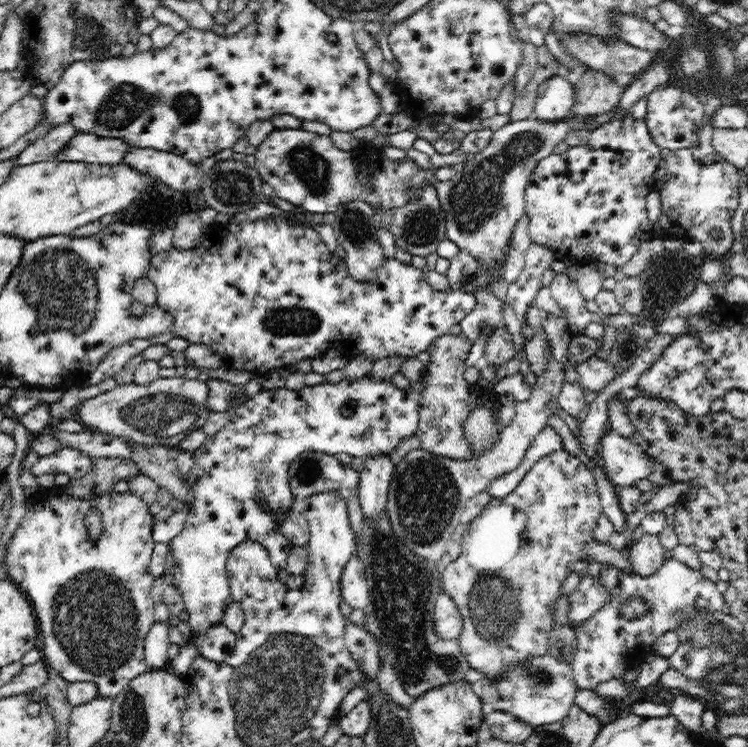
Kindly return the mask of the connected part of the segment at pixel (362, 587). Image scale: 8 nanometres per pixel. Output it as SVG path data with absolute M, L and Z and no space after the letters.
M356 554L348 559L341 574L341 597L353 609L365 610L369 604L370 587L362 559Z

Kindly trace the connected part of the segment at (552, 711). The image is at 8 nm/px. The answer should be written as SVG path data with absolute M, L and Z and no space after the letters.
M547 654L530 658L528 662L516 666L502 680L492 682L481 677L486 681L484 700L492 704L494 711L508 711L533 728L560 722L566 718L570 708L575 704L575 696L579 690L571 666Z

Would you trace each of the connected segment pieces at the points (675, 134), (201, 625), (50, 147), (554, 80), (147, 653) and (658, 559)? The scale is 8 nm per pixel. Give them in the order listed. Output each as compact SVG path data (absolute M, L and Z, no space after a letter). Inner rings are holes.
M666 86L656 88L646 98L643 118L650 140L658 148L669 151L698 148L698 138L704 128L704 108L700 99L687 90Z
M372 371L368 372L366 376L358 380L348 380L343 379L338 382L338 384L329 384L327 381L324 381L322 384L317 386L304 386L300 390L290 390L290 389L281 389L281 390L265 390L261 389L252 394L252 396L244 399L241 403L236 403L233 407L230 407L227 412L228 422L224 428L221 428L217 433L214 433L213 436L207 438L207 440L194 451L194 464L189 470L190 484L192 489L194 489L194 502L192 502L192 508L189 509L186 516L186 525L184 529L176 534L171 540L171 550L169 554L169 564L170 570L173 573L173 585L176 588L180 589L181 596L185 602L185 609L188 611L189 617L187 619L188 628L191 632L191 637L184 643L182 642L179 645L179 653L173 660L170 661L170 668L172 668L173 676L182 677L184 674L187 674L190 670L190 666L202 656L198 645L196 645L196 640L206 634L210 628L218 626L218 624L223 624L224 613L226 608L232 604L232 595L230 587L228 586L227 578L227 568L225 567L225 560L229 555L229 552L232 550L233 546L236 546L239 542L243 540L250 539L254 542L260 543L268 552L270 558L271 567L275 568L277 572L284 570L286 566L286 559L289 553L289 548L292 546L290 540L286 540L280 533L276 532L274 529L274 520L271 516L271 512L278 509L278 511L285 511L286 509L292 509L290 506L298 505L294 502L291 490L288 487L287 480L288 476L288 467L289 464L303 452L320 452L322 454L328 454L334 456L335 454L349 454L352 457L363 457L363 458L372 458L372 456L377 456L380 454L391 455L393 450L396 450L396 447L400 444L400 441L403 438L412 436L415 434L418 423L419 423L419 410L420 410L420 395L409 391L400 390L396 388L392 382L388 379L385 380L376 380L372 376ZM262 499L268 501L268 510L261 510L259 508L259 502Z
M62 124L62 126L49 129L43 138L37 138L18 155L18 165L57 158L76 133L70 124Z
M554 74L537 88L537 98L532 116L542 120L557 121L571 114L574 104L574 85L565 77Z
M173 620L156 621L146 633L143 653L145 661L155 669L165 666L169 660L166 657L168 650L169 630Z
M644 534L643 538L635 545L625 551L625 554L631 562L633 572L642 578L648 578L662 568L666 549L662 546L658 537Z

